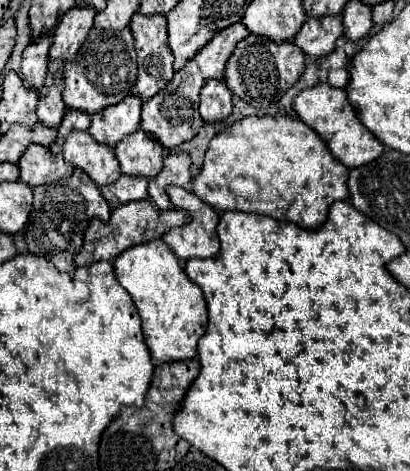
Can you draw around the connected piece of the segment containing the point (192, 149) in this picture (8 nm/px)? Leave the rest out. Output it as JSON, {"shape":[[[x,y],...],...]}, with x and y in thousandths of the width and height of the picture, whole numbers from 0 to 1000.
{"shape":[[[493,272],[493,280],[478,293],[459,297],[454,306],[444,306],[434,323],[454,323],[468,335],[468,361],[473,361],[473,369],[483,369],[483,361],[493,357],[498,323],[502,323],[502,310],[498,310],[498,272]]]}

